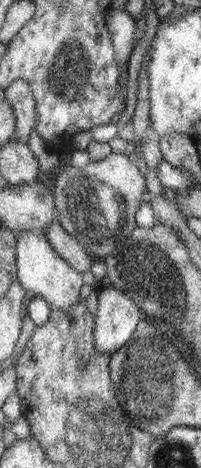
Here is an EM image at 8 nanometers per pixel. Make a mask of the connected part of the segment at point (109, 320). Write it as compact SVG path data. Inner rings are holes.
M106 288L98 296L94 340L109 355L120 351L134 336L141 320L149 316L125 291Z

